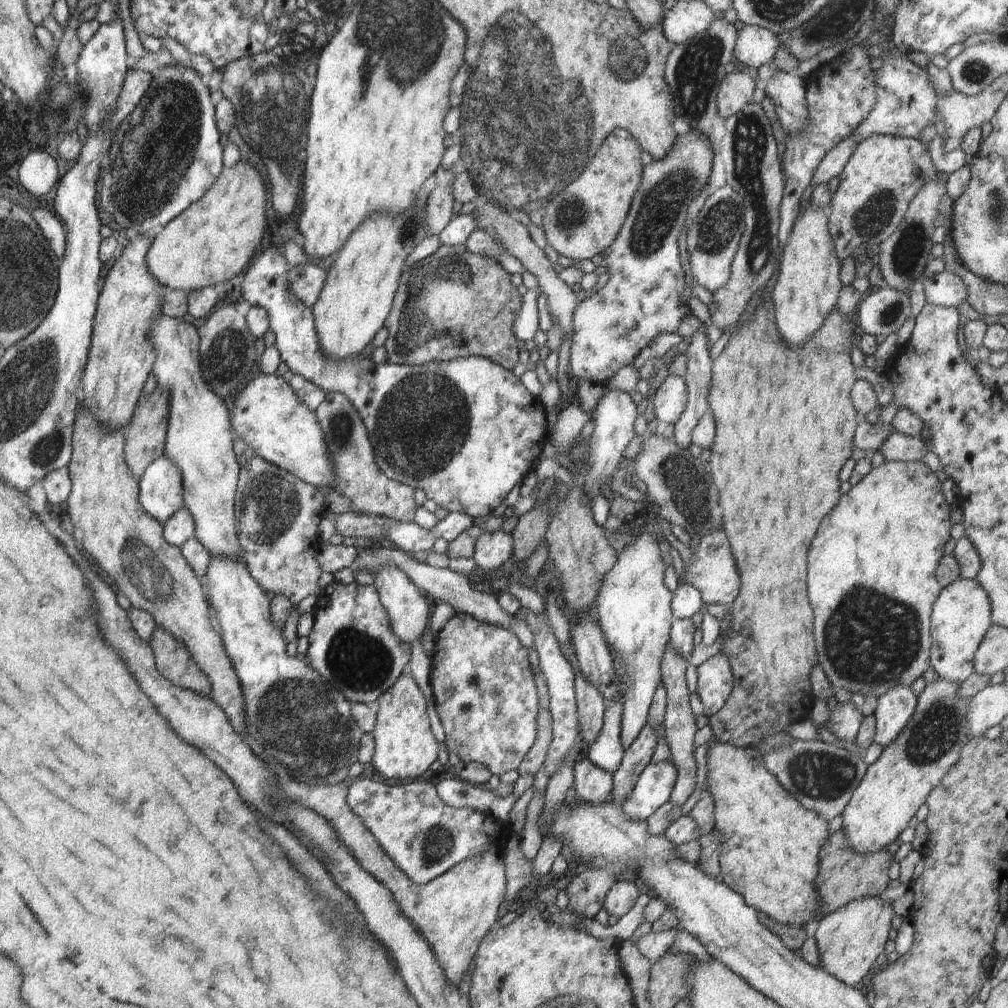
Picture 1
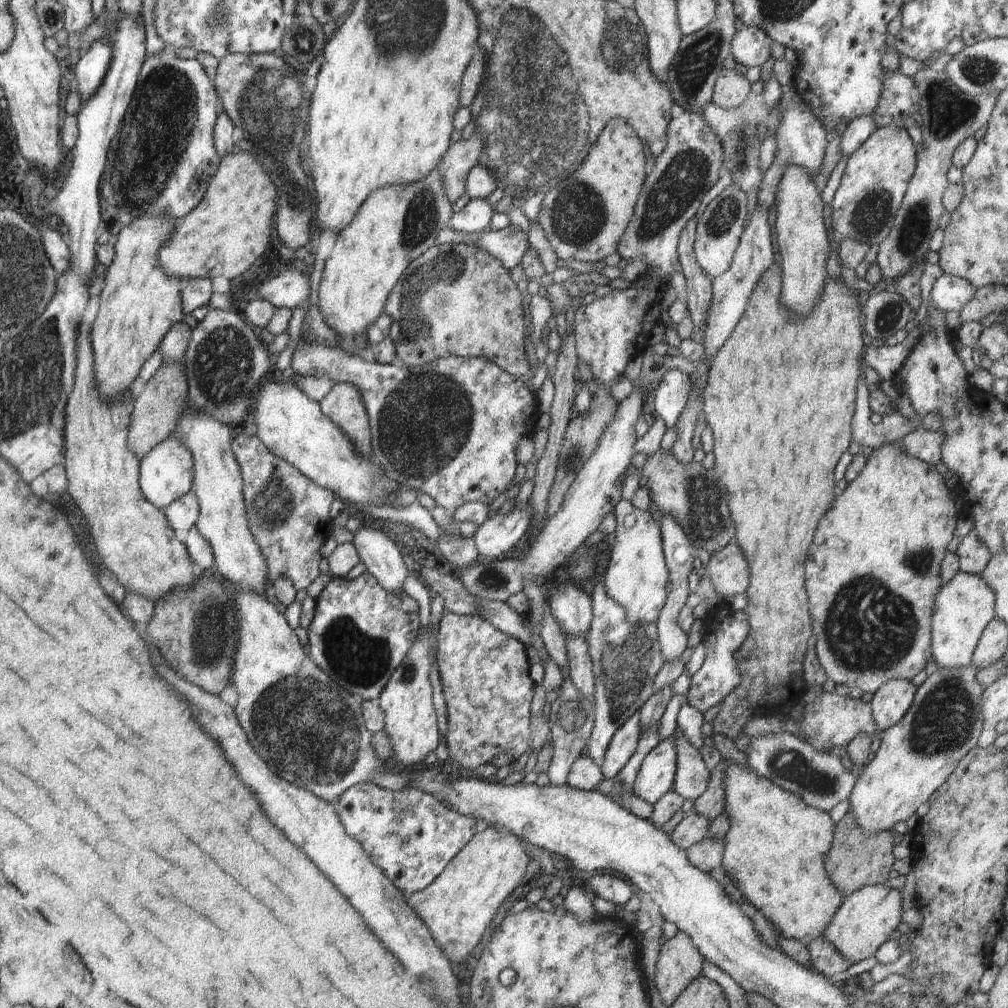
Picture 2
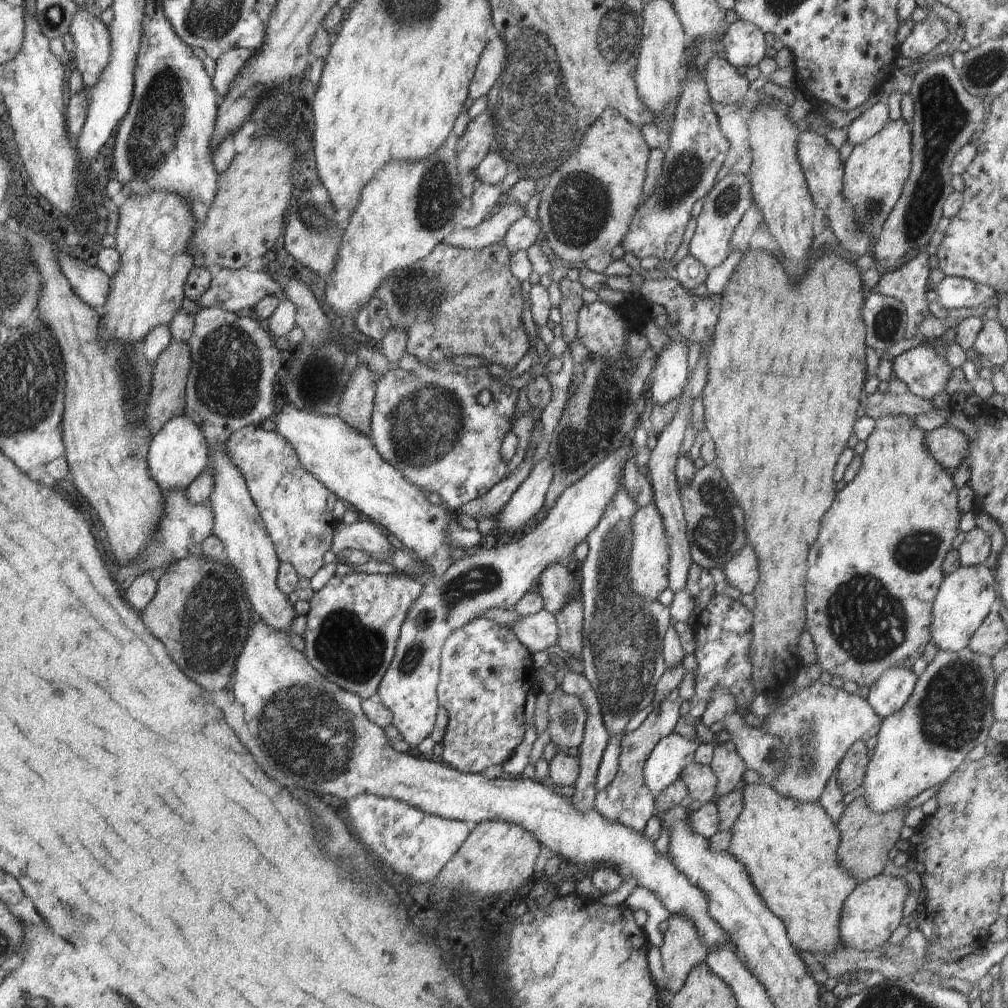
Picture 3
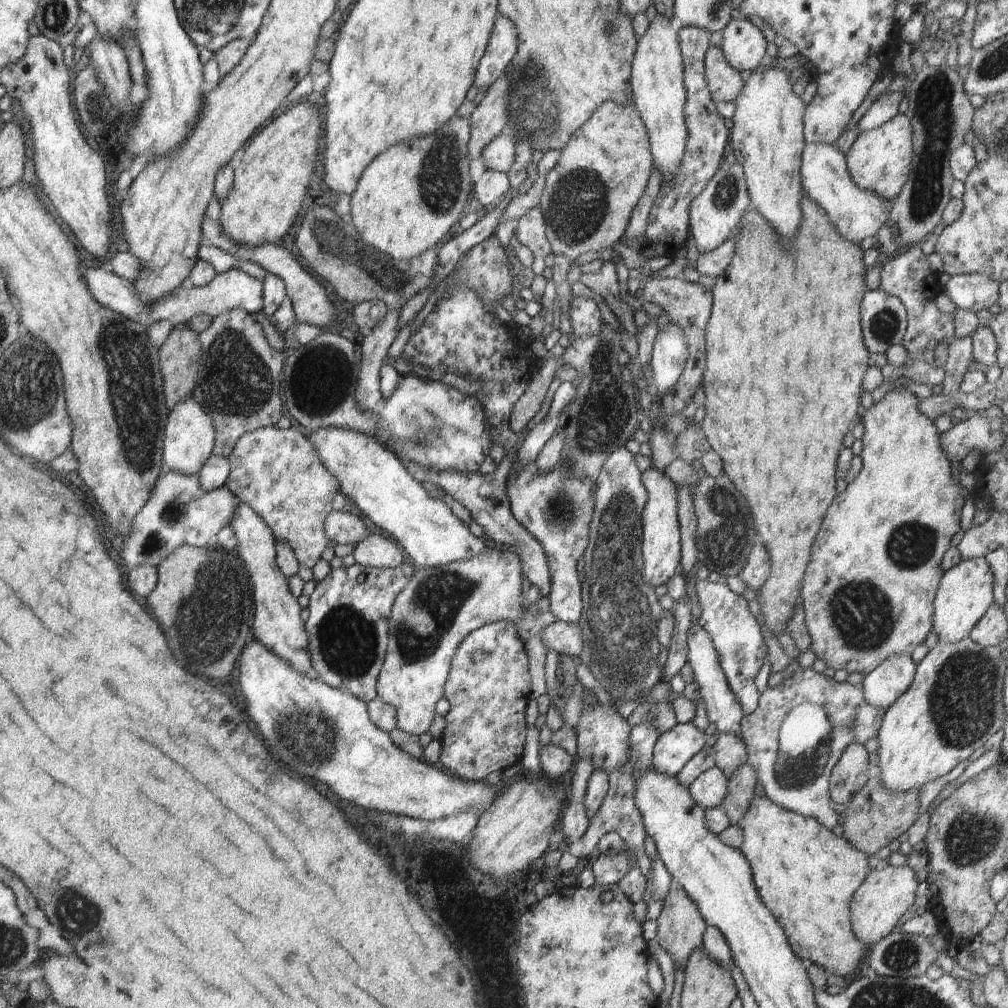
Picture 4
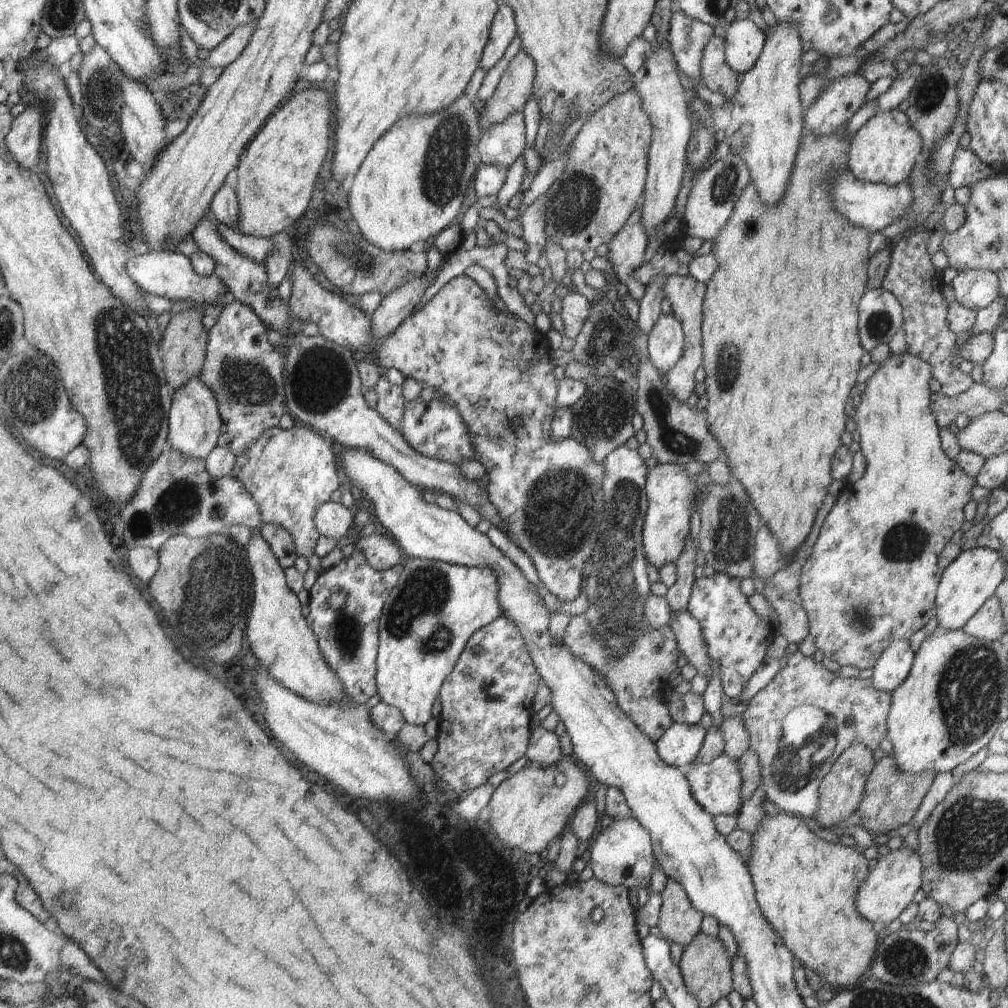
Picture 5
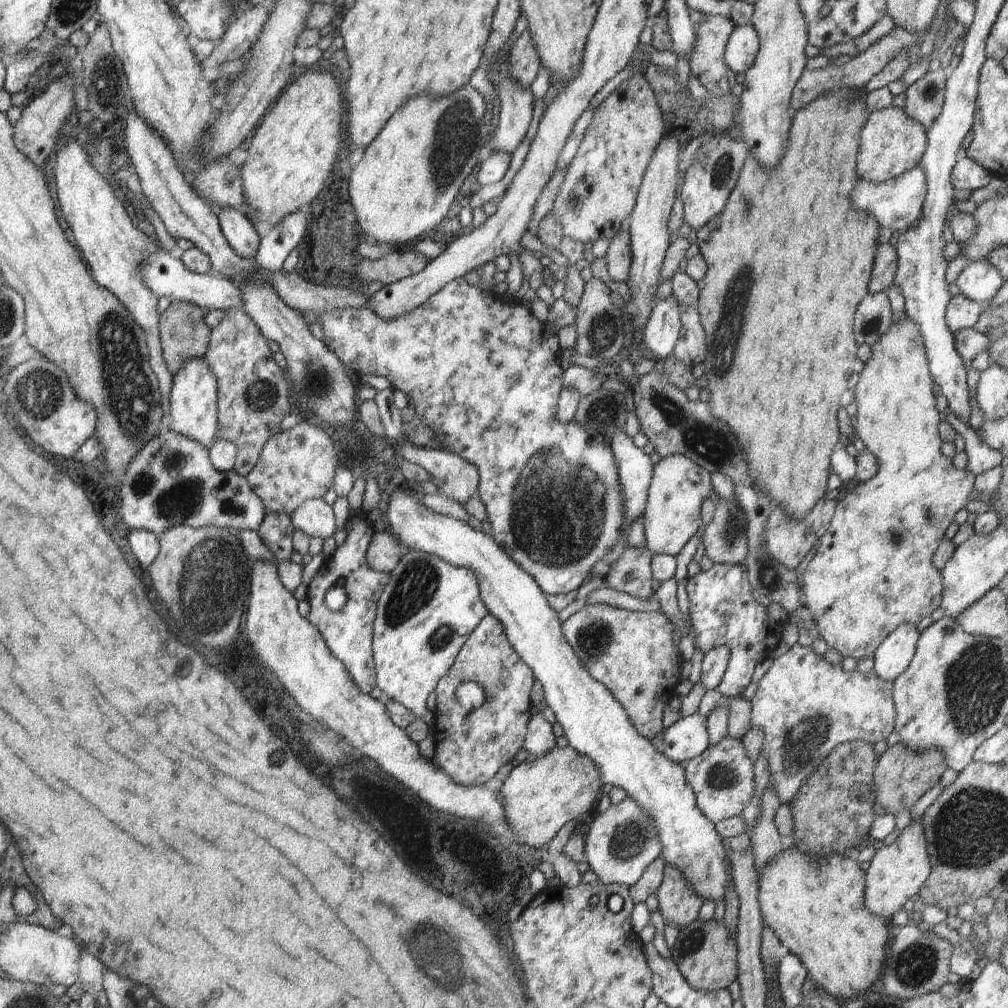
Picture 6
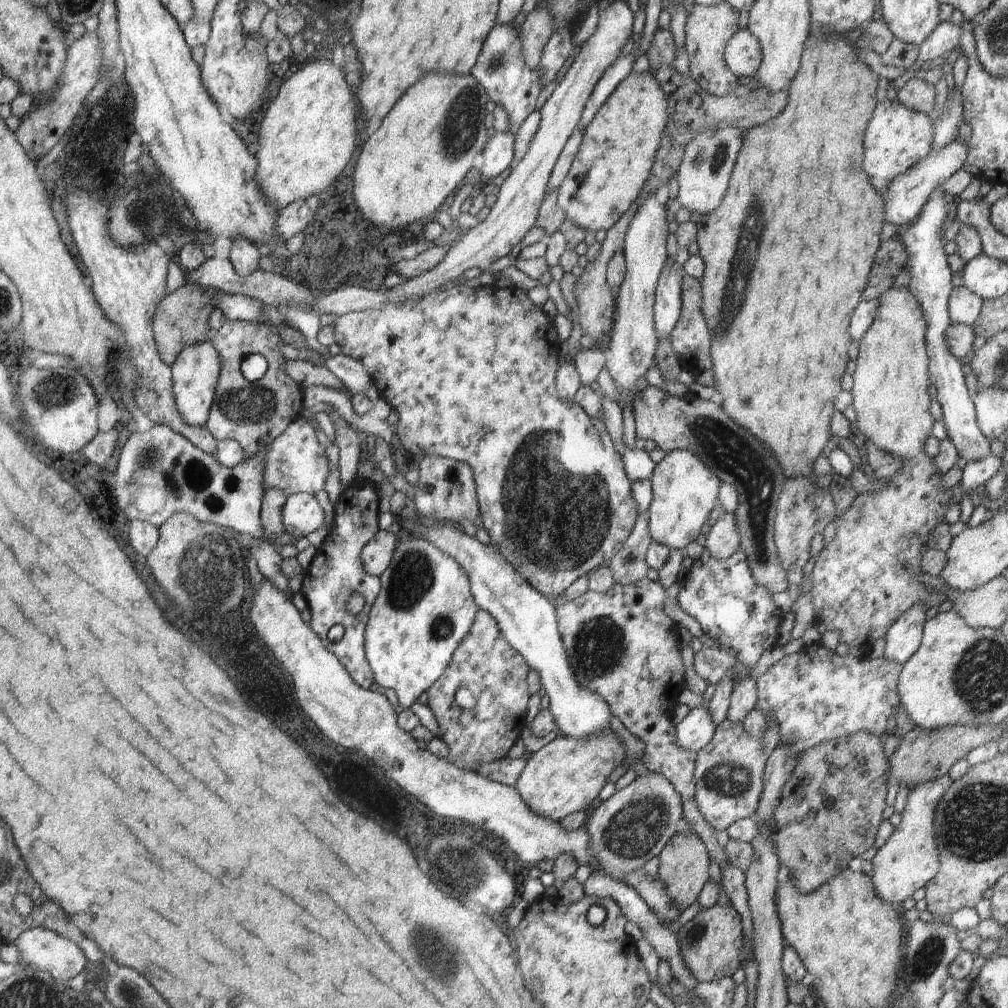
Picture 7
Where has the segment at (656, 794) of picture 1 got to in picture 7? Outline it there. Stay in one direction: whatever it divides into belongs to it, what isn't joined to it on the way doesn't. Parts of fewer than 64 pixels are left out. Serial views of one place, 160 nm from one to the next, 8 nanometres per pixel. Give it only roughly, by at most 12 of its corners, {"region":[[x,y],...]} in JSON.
{"region":[[707,708],[675,725],[677,744],[698,752],[716,727]]}

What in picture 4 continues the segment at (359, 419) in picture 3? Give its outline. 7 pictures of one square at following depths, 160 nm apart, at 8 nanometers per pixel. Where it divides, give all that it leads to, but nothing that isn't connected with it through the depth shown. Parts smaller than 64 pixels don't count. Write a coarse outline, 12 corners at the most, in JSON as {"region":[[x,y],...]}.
{"region":[[399,311],[364,337],[356,404],[373,412],[382,400],[379,370],[397,335]]}

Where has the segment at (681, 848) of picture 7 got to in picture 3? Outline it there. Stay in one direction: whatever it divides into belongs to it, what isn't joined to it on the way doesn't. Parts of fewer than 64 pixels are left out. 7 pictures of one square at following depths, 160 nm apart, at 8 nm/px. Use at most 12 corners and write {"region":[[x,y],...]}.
{"region":[[671,914],[659,949],[674,996],[707,944],[694,923]]}

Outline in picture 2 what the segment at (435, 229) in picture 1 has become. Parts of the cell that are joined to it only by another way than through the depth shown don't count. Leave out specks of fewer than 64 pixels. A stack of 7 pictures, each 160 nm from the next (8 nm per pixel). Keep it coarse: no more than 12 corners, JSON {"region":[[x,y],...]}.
{"region":[[474,133],[450,145],[438,166],[453,204],[479,155]]}

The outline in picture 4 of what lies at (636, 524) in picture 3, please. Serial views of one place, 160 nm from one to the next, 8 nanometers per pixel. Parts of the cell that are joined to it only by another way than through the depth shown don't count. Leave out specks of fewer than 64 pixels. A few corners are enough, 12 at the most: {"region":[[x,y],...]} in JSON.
{"region":[[641,472],[642,576],[657,589],[681,561],[676,484]]}

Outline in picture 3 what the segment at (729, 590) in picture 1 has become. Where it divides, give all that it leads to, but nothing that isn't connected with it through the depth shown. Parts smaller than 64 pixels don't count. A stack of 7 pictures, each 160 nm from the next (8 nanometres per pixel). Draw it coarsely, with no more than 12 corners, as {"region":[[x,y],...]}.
{"region":[[748,544],[722,568],[726,582],[752,594],[758,560]]}

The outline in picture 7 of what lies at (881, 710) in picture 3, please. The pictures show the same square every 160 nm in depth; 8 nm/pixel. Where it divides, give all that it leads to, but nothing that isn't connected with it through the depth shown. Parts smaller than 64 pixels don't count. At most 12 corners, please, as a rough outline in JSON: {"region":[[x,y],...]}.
{"region":[[913,604],[885,634],[886,659],[904,664],[923,639],[926,611]]}

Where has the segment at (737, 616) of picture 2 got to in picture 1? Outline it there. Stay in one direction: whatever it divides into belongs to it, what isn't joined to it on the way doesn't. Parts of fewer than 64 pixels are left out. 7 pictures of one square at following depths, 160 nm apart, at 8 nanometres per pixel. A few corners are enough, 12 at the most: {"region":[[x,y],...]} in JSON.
{"region":[[719,651],[696,667],[703,714],[722,710],[735,680]]}

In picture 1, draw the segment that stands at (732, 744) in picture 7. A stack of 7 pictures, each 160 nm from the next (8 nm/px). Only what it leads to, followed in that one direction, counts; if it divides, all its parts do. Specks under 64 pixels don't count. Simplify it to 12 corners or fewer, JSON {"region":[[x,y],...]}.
{"region":[[668,641],[660,668],[663,725],[677,768],[672,804],[696,788],[696,716],[685,658]]}

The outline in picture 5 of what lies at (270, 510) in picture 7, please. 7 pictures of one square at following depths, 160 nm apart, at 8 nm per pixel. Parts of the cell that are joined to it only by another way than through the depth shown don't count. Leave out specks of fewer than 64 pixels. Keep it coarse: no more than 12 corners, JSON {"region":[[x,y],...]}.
{"region":[[272,523],[259,527],[284,570],[298,556],[292,535]]}

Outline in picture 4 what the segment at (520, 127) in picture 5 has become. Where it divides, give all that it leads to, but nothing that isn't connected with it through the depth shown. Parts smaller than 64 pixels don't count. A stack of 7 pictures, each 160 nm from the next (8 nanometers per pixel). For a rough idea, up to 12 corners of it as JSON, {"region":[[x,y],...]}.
{"region":[[514,131],[495,136],[481,156],[487,169],[508,173],[514,164]]}

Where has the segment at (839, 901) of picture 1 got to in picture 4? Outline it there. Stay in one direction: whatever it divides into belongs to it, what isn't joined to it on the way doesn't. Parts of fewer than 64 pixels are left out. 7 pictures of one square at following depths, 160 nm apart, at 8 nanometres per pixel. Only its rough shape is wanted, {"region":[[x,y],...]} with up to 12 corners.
{"region":[[874,772],[841,816],[873,860],[919,818],[919,790],[890,794]]}

